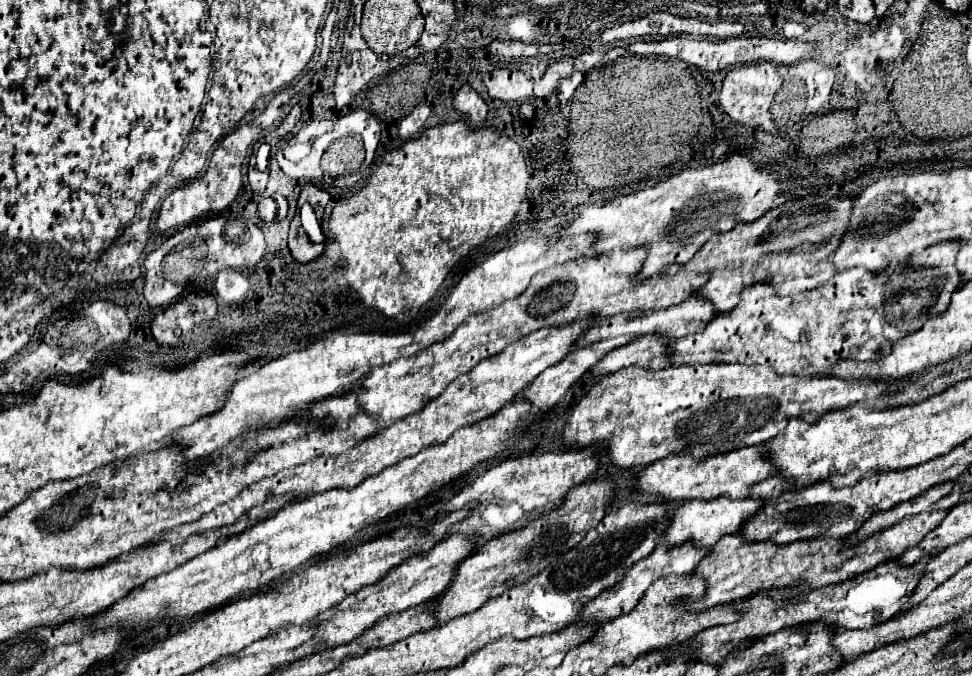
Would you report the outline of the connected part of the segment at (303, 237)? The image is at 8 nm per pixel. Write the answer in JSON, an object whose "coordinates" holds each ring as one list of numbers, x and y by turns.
{"coordinates":[[292,221,292,225,290,225,288,247,290,247,292,257,294,257,296,261,300,261,300,263,308,263,308,261,320,257,322,251,324,251,322,245,316,245,316,243,312,243,312,241,308,239,306,231,304,231,302,225,296,223,296,221]]}

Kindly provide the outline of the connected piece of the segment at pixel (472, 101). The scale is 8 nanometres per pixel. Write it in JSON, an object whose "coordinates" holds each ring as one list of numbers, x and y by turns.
{"coordinates":[[462,85,456,91,456,95,454,95,454,107,458,111,462,111,470,119,470,123,474,127,480,125,486,119,486,113,488,113,486,101,470,85]]}

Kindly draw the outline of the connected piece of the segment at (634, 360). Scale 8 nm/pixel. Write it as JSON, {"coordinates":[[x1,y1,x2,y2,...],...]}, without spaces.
{"coordinates":[[640,337,630,345,610,351,598,365,592,367,590,379,604,377,608,373,620,371,630,365,640,365,640,367,652,369,652,371,670,367,670,361,666,357,670,343,672,341,658,341,658,337]]}

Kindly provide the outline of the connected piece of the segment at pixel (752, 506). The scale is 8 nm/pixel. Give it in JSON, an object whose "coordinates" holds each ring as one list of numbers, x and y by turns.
{"coordinates":[[724,495,716,497,716,499,710,499,710,501,686,501,678,509,674,509,672,523,666,529,664,539,670,545,682,545,688,537,692,537,696,547,712,547,714,541,718,541,720,537,742,531,742,525,746,521,750,521,762,509,762,505,764,505,764,499,760,499,760,497,758,499,750,497,750,499,732,501]]}

